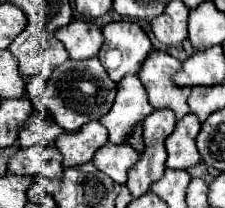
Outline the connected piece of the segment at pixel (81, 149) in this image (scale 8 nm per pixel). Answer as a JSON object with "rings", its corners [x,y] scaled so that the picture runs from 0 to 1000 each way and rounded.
{"rings":[[[391,587],[364,606],[364,625],[338,625],[329,644],[284,635],[249,663],[240,702],[276,740],[276,798],[356,798],[373,779],[400,779],[436,712],[453,712],[480,683],[480,625],[436,587]]]}

